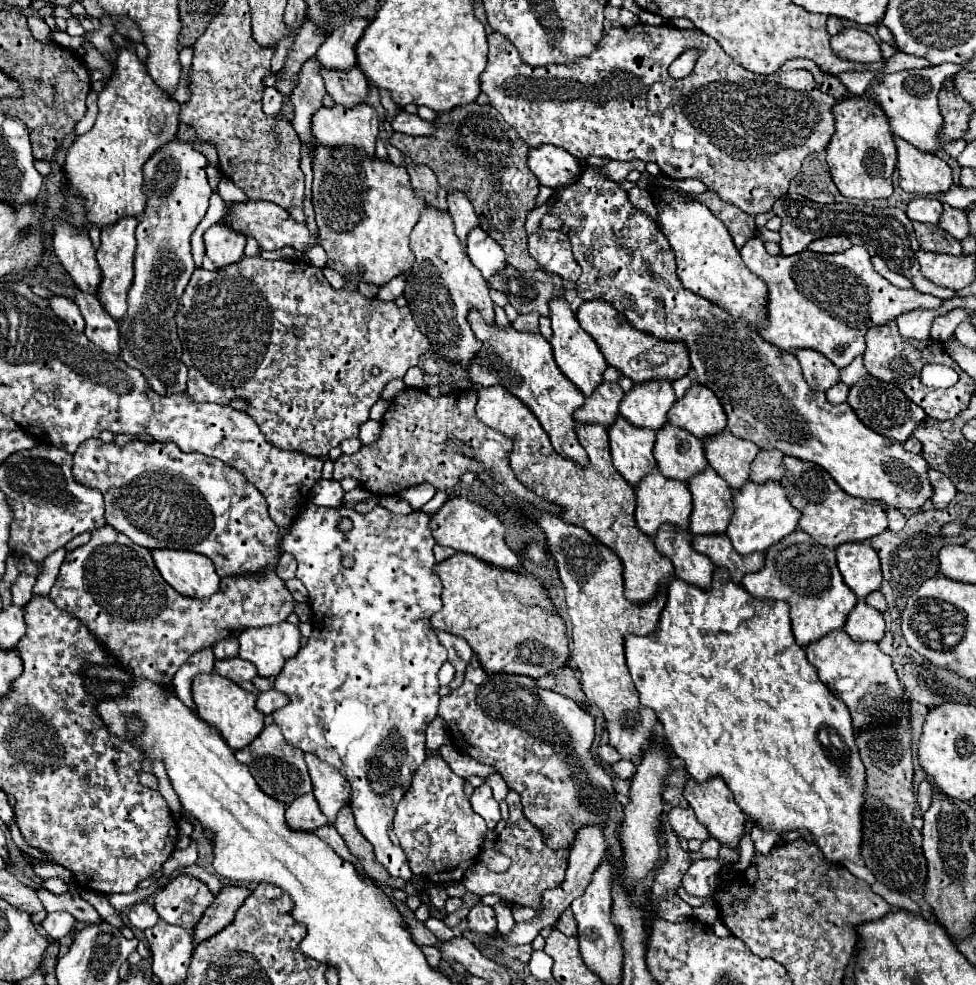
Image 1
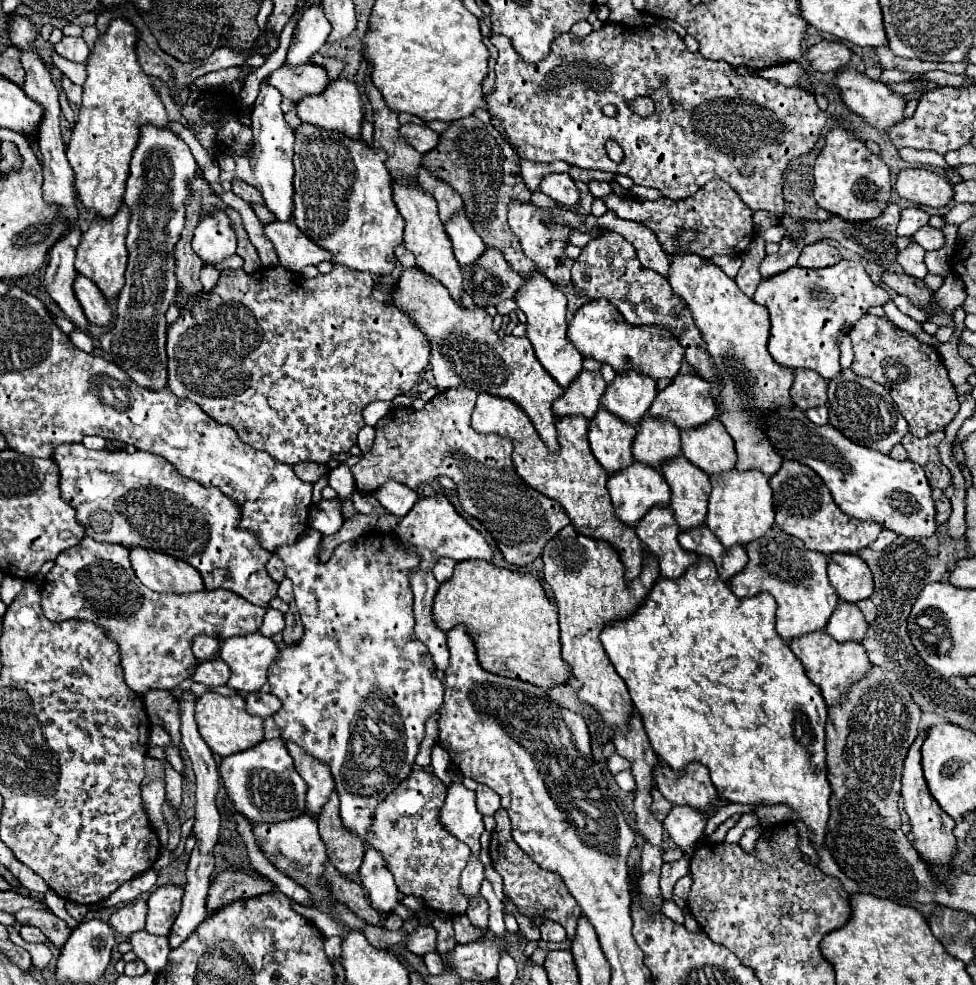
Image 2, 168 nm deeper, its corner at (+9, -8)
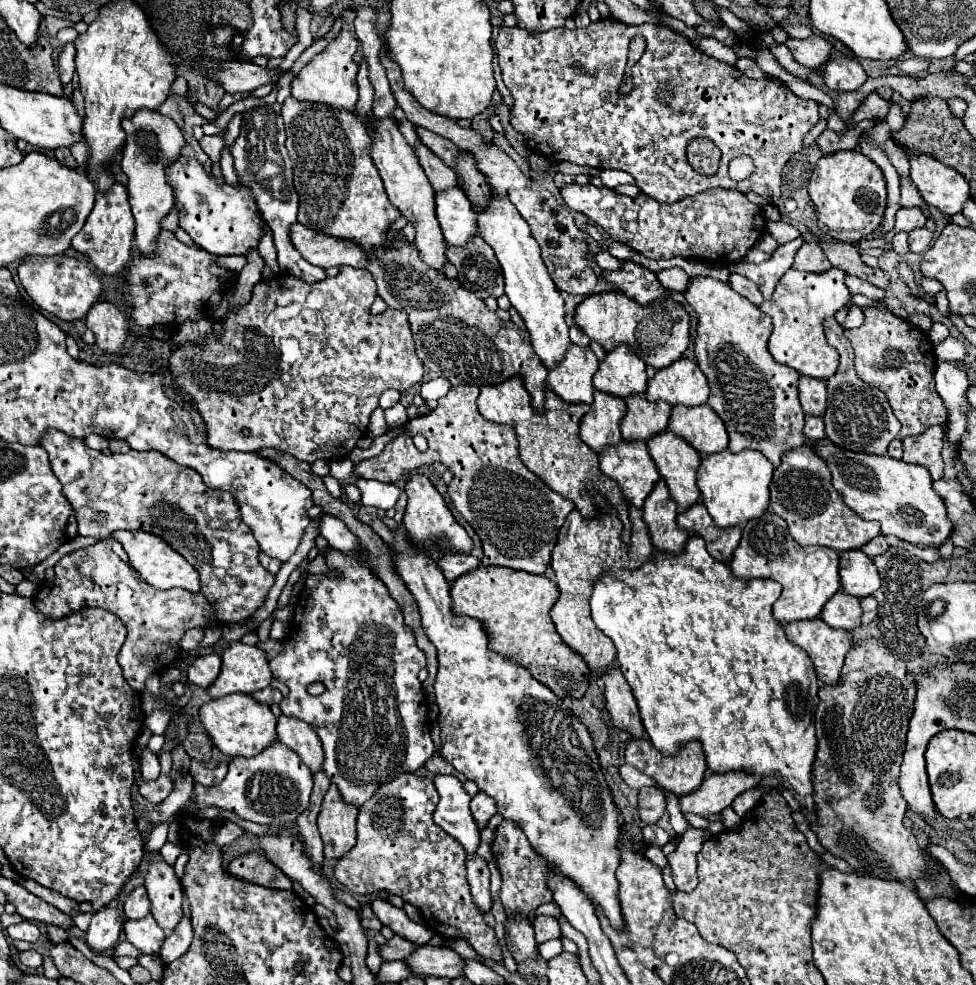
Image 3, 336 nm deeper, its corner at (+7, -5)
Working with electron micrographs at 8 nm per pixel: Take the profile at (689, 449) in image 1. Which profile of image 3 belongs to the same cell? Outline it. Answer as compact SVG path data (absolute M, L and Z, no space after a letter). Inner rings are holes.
M644 395L638 399L626 399L626 415L622 417L622 439L650 439L668 427L670 405L666 401L650 403Z

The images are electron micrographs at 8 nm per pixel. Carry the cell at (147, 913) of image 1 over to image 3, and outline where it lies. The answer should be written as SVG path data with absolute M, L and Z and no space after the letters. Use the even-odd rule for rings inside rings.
M134 887L128 895L128 899L124 901L124 915L128 919L142 919L150 913L150 901L148 901L148 893L146 887Z

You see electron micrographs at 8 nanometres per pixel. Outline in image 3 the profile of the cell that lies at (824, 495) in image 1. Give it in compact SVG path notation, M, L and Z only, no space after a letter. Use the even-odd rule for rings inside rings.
M810 445L782 453L782 463L774 469L770 483L770 509L788 523L788 531L798 545L822 545L834 551L848 551L860 549L880 535L878 521L864 521L842 503L840 493L832 487L828 465Z

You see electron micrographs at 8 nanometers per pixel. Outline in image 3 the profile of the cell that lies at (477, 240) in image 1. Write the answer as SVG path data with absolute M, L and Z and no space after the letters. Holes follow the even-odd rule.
M450 187L450 191L436 191L436 219L448 245L462 247L476 235L476 211L466 199L462 187Z

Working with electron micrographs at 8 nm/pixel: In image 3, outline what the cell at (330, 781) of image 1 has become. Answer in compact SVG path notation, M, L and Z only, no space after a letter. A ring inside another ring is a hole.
M280 715L276 729L278 729L278 741L282 741L292 751L296 751L300 759L312 769L312 773L316 773L322 767L324 763L322 745L318 735L308 723L302 723L300 719L294 717Z

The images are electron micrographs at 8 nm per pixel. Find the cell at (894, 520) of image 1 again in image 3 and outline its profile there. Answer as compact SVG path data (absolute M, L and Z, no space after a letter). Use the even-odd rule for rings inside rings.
M882 535L874 537L870 543L866 543L866 545L862 547L862 551L864 551L870 559L876 557L876 555L882 555L886 549L888 549L888 543L886 543L886 539L884 539Z

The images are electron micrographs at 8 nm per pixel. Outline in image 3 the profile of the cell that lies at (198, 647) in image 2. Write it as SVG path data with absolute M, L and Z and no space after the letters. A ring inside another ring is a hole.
M190 629L190 631L186 631L186 635L182 635L182 639L180 639L180 649L184 649L184 651L194 651L194 649L198 649L200 647L200 641L204 639L204 631L202 629Z

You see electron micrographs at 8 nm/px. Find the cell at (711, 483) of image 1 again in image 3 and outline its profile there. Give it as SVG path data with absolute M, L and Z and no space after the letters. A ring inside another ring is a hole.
M672 431L658 435L658 439L650 439L646 445L660 475L666 479L672 499L680 509L692 507L692 503L700 499L696 487L696 471L700 465L698 451Z

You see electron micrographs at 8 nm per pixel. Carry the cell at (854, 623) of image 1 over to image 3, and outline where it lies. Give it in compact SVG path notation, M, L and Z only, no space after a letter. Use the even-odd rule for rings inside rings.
M838 591L822 609L820 617L826 625L834 627L834 629L846 629L852 631L856 627L860 627L860 599L852 597L844 591Z

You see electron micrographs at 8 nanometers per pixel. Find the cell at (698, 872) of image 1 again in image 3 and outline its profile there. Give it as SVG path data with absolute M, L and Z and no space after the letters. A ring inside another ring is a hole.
M688 827L678 837L676 851L668 855L668 863L672 867L672 877L678 891L692 891L696 887L696 855L708 837L712 837L710 829L696 827Z

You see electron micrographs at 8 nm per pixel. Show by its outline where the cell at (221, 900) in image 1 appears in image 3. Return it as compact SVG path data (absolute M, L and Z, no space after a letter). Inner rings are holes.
M250 851L236 857L228 865L228 871L256 885L272 889L292 889L292 879L286 877L284 871L278 871L278 867L274 867L274 863L270 863L270 859L266 859L266 855L258 851Z

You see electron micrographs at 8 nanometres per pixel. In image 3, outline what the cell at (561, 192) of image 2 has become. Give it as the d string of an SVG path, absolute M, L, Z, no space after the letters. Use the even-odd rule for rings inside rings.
M566 185L560 191L572 211L588 215L612 241L624 243L648 259L684 257L730 265L746 257L766 225L762 209L750 203L744 193L730 189L712 189L674 203L660 203L644 193L626 197L614 189L594 185Z

